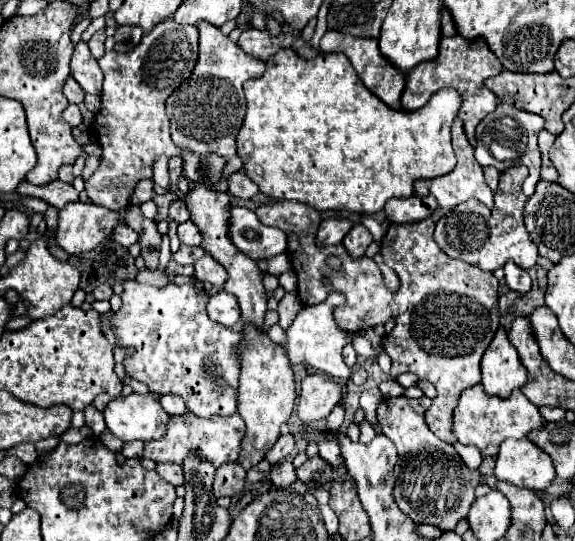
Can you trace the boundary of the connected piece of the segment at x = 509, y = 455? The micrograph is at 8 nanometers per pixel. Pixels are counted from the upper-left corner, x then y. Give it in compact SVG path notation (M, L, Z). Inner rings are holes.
M507 438L499 448L495 476L519 488L545 490L555 478L555 468L553 460L529 438Z

